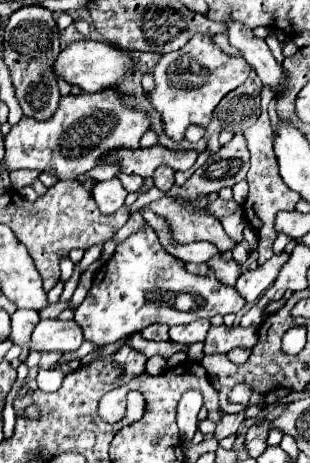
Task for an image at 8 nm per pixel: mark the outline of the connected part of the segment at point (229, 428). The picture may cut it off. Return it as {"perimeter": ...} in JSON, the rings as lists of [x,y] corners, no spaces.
{"perimeter":[[[244,410],[237,414],[220,412],[222,420],[216,425],[214,437],[220,441],[230,435],[237,434],[241,423],[244,420]]]}

